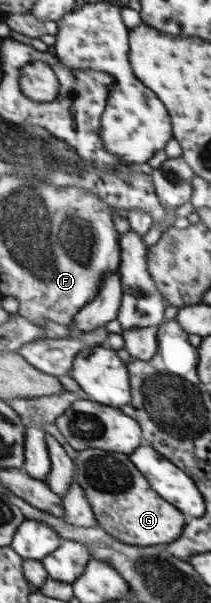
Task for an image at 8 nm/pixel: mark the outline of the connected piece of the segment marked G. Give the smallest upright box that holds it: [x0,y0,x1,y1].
[74,449,189,547]

